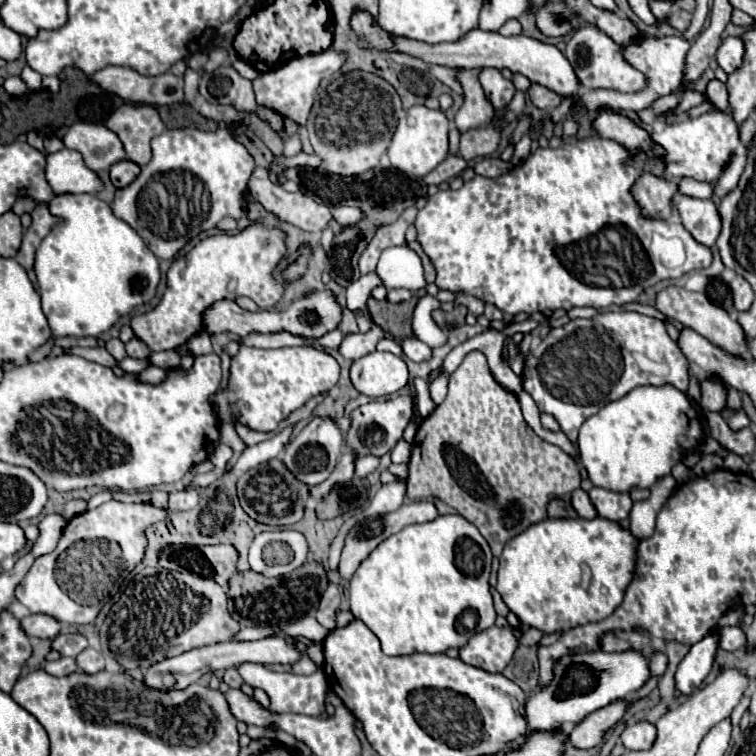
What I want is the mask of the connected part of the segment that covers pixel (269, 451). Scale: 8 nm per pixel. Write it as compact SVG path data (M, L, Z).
M285 428L281 434L277 434L275 438L271 438L271 440L265 440L265 442L259 442L259 444L255 444L255 446L249 446L241 456L239 456L239 460L235 462L235 472L237 474L243 474L243 472L247 472L249 468L255 468L255 466L259 466L259 464L263 464L263 462L267 462L267 460L271 460L271 458L277 458L279 454L281 454L281 450L287 446L287 442L289 442L289 436L291 436L291 432Z

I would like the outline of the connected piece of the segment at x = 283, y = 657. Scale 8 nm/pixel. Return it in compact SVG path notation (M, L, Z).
M269 636L263 640L255 640L255 642L239 642L239 640L231 640L231 642L221 642L221 644L213 644L213 646L203 646L203 648L195 648L189 650L185 654L179 654L175 658L167 658L155 666L151 666L145 674L145 684L157 690L183 690L187 688L193 680L201 678L207 672L215 672L215 670L227 670L227 668L239 668L245 662L255 662L255 664L291 664L299 658L297 650L287 646L287 642L281 636Z

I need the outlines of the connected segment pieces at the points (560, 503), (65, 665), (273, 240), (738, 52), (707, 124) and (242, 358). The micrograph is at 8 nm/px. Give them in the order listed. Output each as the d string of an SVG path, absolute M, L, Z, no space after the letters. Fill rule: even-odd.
M553 498L547 506L547 514L551 518L575 518L577 512L573 510L573 506L561 498Z
M61 656L59 660L55 662L47 662L43 666L49 674L55 674L55 676L67 676L67 674L73 674L77 670L77 662L75 658L67 658L67 656Z
M249 224L237 234L215 234L203 238L191 252L175 260L167 270L167 288L161 302L143 316L131 318L131 328L153 352L173 350L185 344L203 328L203 310L211 302L235 296L249 296L261 310L273 308L281 296L283 286L273 278L273 270L285 256L285 232L269 230L265 224Z
M733 36L725 38L717 48L715 60L727 74L731 74L731 70L735 70L735 66L739 66L739 62L743 60L743 42Z
M719 110L701 114L699 118L685 118L679 124L663 126L659 130L655 128L651 130L651 138L657 144L661 144L667 152L665 172L669 176L677 176L677 178L689 176L689 178L695 178L699 182L709 182L709 184L715 184L721 178L731 158L735 156L735 150L741 144L735 120L731 118L731 114L719 112Z
M239 346L239 352L231 358L229 366L229 384L225 390L217 390L209 402L221 424L221 410L225 412L225 422L241 422L249 430L275 430L277 424L297 408L301 408L309 398L331 390L339 380L337 360L313 346L295 346L295 348L249 348Z

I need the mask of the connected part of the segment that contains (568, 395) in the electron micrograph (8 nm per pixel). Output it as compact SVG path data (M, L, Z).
M577 318L577 320L569 320L565 326L559 326L559 328L553 328L549 334L547 334L547 338L535 348L535 350L531 350L529 354L527 354L527 360L525 360L525 368L523 368L523 378L525 378L525 382L523 382L523 390L527 390L531 396L533 396L533 400L535 400L535 404L539 406L539 410L541 412L545 412L545 414L551 414L557 422L561 422L561 430L569 436L569 440L575 444L575 438L577 438L577 432L579 432L579 426L591 416L591 414L597 414L607 402L611 402L611 400L615 400L615 398L623 398L623 394L627 394L627 392L631 392L635 386L645 386L645 384L655 384L655 386L661 386L663 382L671 382L673 386L679 386L679 390L687 390L689 388L689 362L687 362L687 358L683 358L683 354L679 354L679 348L675 346L675 342L673 342L673 346L671 346L671 342L669 342L669 336L667 336L667 330L665 330L665 324L661 322L661 362L665 362L667 366L669 366L669 374L665 374L665 376L655 376L655 374L647 374L647 372L643 372L643 370L639 370L637 368L637 364L635 364L635 360L633 360L633 356L631 356L631 352L629 350L625 350L623 348L623 340L621 340L621 336L619 334L615 334L615 332L611 332L611 330L607 330L607 328L603 328L603 324L601 322L597 322L595 318L589 318L589 320L585 320L585 318Z

